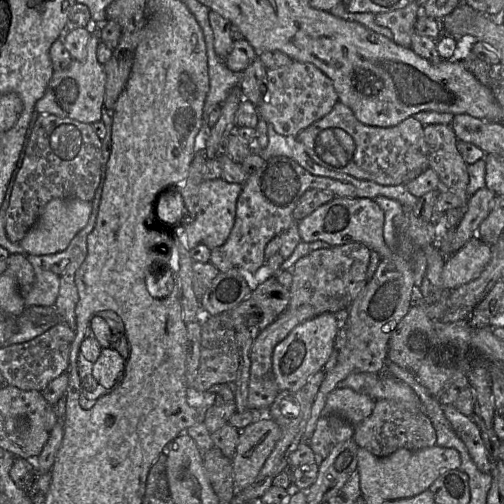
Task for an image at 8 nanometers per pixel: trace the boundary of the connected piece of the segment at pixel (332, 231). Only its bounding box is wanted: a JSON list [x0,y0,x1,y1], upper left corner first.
[298,197,395,259]

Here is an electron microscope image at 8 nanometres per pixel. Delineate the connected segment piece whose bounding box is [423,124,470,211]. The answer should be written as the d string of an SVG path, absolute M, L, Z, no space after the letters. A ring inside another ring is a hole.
M430 124L423 127L423 134L428 147L429 167L437 173L441 187L461 200L460 209L464 211L470 197L467 193L468 164L457 149L455 132L451 125Z

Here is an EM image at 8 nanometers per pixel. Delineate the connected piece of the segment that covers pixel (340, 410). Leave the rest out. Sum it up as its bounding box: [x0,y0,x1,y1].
[321,388,374,427]

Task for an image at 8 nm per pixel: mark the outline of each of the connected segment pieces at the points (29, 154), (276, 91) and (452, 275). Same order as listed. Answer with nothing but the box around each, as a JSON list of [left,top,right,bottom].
[[5,115,102,243],[257,62,338,138],[443,235,491,291]]

